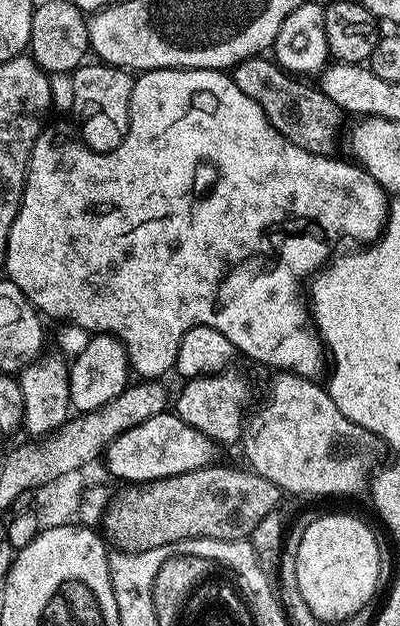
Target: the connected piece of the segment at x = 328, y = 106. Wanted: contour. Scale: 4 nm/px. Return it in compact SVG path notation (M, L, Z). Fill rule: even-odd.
M253 57L244 59L235 67L231 68L230 74L234 85L238 85L238 89L242 89L242 93L246 93L246 97L250 97L256 102L258 110L266 113L270 125L274 125L274 129L278 129L278 133L282 137L286 137L289 143L293 143L296 148L301 151L308 151L314 157L328 157L333 154L332 151L336 147L336 138L340 135L340 118L342 112L338 105L334 105L334 101L330 101L330 97L326 97L326 93L322 93L319 86L312 87L303 78L297 77L295 74L289 73L280 66L279 63L268 57Z

